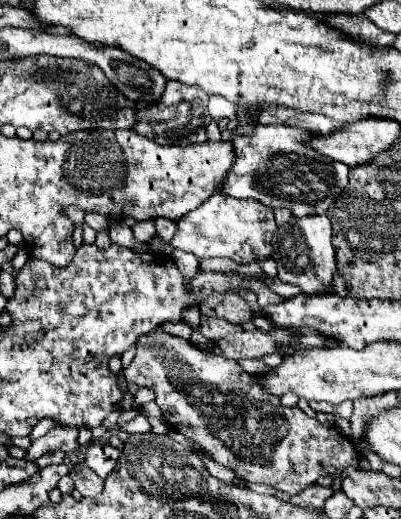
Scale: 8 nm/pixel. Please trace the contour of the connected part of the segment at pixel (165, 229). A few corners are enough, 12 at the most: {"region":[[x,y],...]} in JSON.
{"region":[[157,218],[157,236],[169,242],[177,224],[167,218]]}

